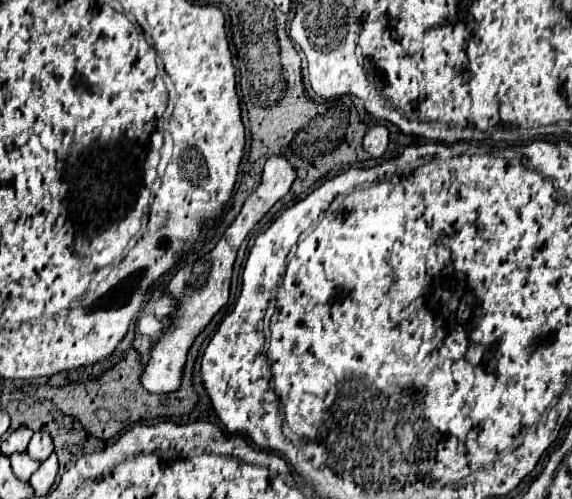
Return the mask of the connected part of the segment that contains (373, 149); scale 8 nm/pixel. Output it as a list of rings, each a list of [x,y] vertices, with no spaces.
[[[373,125],[363,139],[363,149],[371,155],[371,157],[381,157],[387,149],[389,143],[389,133],[385,125]]]

